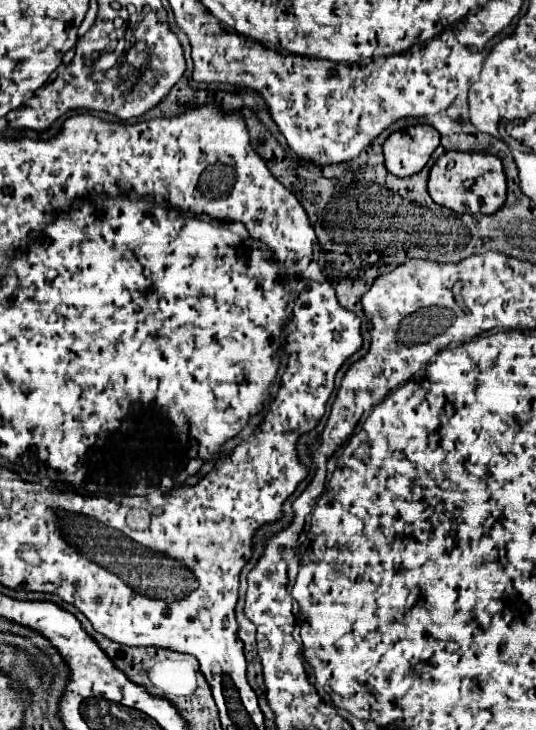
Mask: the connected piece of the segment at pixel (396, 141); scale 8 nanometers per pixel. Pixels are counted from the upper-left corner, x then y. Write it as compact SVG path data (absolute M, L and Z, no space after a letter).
M415 125L391 133L383 145L387 171L397 177L419 173L439 147L439 137L441 135L429 125Z

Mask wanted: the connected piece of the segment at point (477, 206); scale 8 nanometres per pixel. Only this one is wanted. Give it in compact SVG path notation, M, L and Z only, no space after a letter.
M449 151L431 167L429 195L435 203L459 215L491 215L497 213L507 199L507 177L495 155Z

